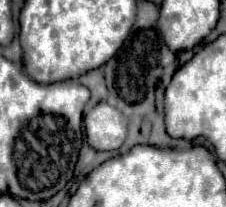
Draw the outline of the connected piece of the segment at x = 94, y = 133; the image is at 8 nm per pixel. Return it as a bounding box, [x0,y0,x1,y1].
[84,101,128,151]

